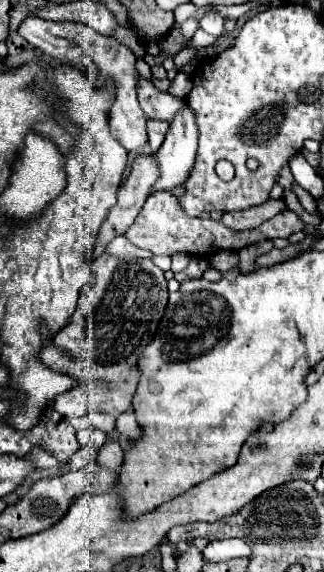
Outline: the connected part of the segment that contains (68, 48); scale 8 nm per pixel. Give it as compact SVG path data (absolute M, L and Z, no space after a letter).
M27 17L21 21L17 33L35 49L41 49L45 55L73 67L85 67L91 81L95 85L103 85L107 77L111 77L117 83L117 97L109 111L109 125L111 135L129 151L141 151L147 145L147 117L143 109L139 107L137 99L137 85L139 85L139 73L135 69L135 53L115 41L113 37L105 37L101 33L95 33L89 25L83 23L69 23L69 21L45 21L39 17Z

